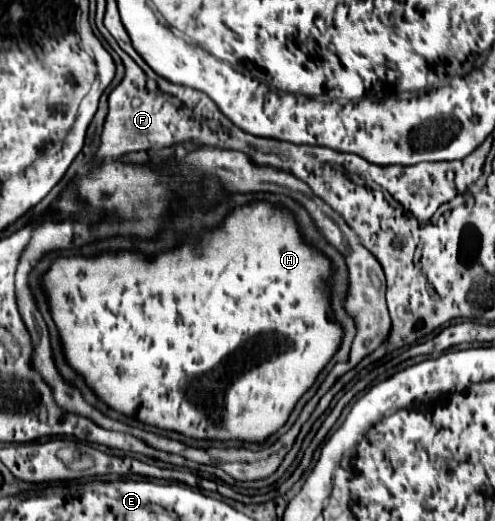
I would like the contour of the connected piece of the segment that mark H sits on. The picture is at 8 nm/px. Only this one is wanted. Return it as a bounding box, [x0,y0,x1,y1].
[41,200,343,442]

